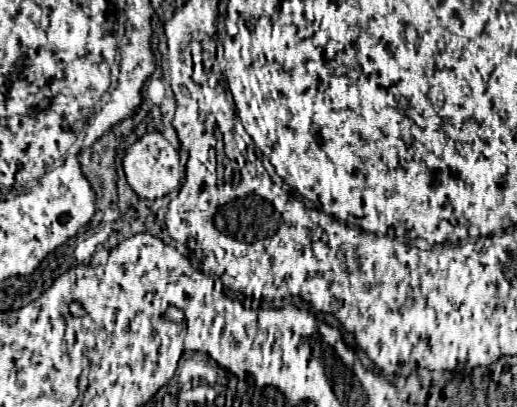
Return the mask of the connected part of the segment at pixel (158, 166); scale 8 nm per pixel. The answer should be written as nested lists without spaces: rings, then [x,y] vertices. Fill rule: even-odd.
[[[159,132],[145,134],[141,140],[137,140],[129,148],[129,152],[123,158],[123,170],[125,170],[127,182],[135,190],[135,194],[139,198],[147,198],[147,200],[163,198],[163,196],[175,192],[179,188],[179,180],[181,180],[179,152]]]

